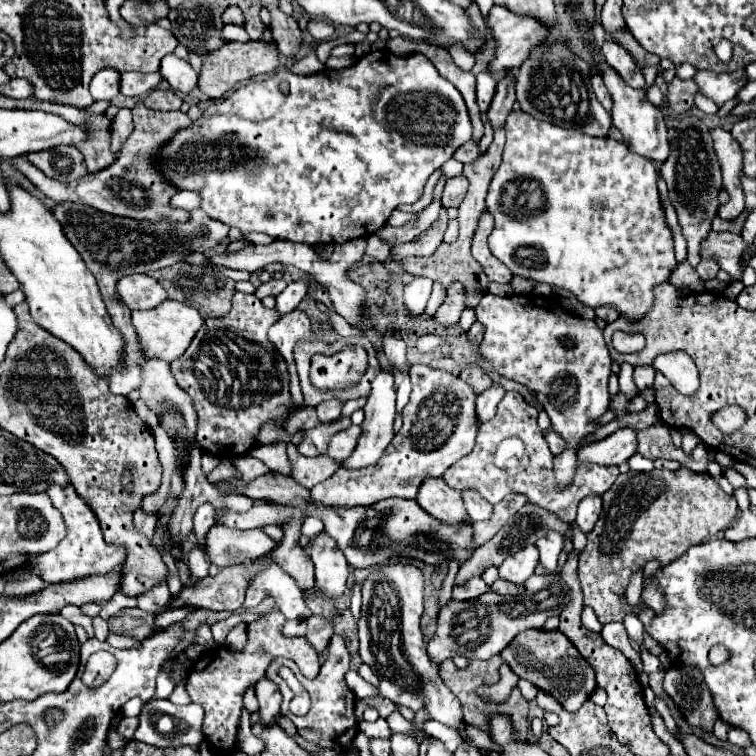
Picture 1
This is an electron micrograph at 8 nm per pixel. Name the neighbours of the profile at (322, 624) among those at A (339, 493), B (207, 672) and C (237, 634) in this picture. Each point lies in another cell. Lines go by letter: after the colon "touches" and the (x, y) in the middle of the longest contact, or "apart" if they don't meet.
A: apart
B: touches (311, 644)
C: apart

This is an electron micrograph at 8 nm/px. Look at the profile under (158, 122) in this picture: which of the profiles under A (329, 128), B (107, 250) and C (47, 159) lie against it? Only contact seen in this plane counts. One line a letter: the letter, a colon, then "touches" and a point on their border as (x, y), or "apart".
A: touches (157, 152)
B: touches (125, 215)
C: touches (51, 177)

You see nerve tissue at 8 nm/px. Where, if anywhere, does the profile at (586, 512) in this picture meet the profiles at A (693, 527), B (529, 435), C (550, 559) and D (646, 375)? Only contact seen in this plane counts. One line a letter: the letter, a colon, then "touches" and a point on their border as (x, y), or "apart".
A: touches (598, 516)
B: touches (580, 501)
C: apart
D: apart

